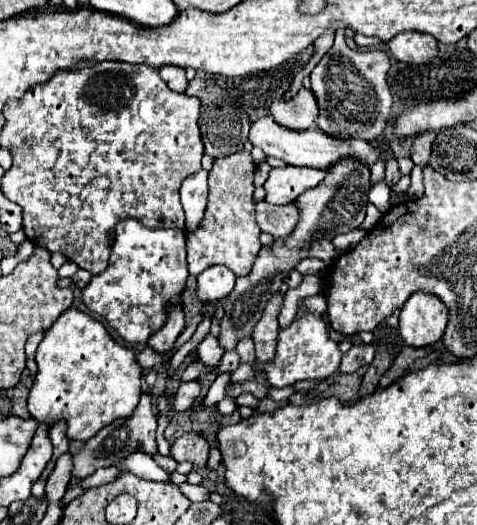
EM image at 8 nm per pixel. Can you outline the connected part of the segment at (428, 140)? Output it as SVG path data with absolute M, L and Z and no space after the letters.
M425 132L421 136L417 136L413 140L413 146L411 146L411 160L417 164L417 166L427 166L429 164L429 158L431 158L431 144L435 140L435 132Z

